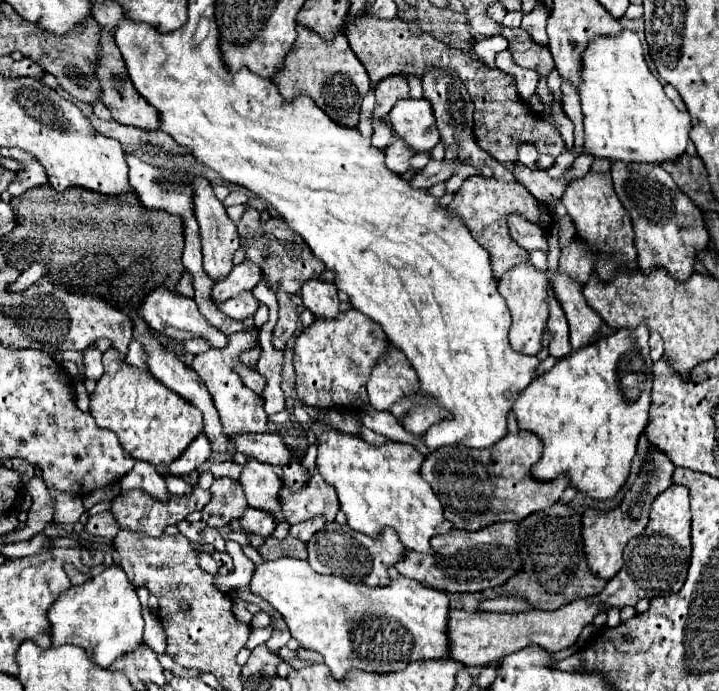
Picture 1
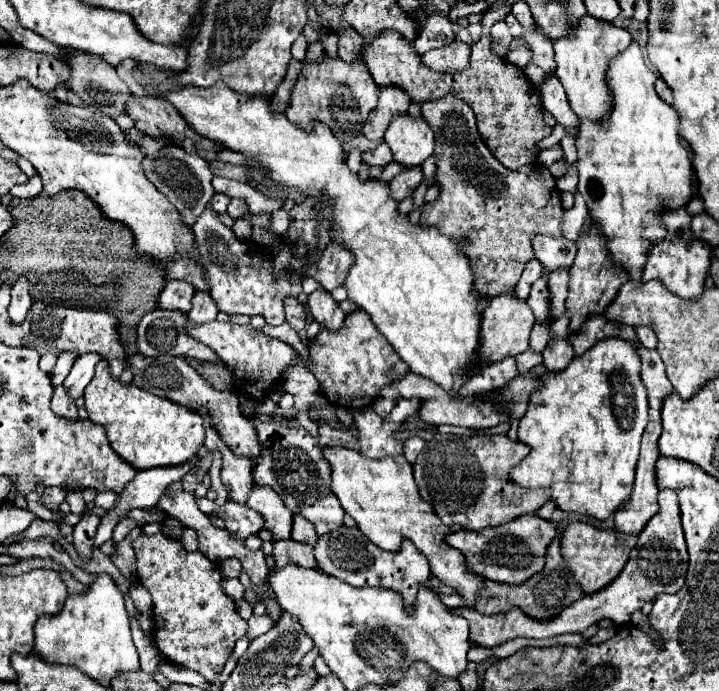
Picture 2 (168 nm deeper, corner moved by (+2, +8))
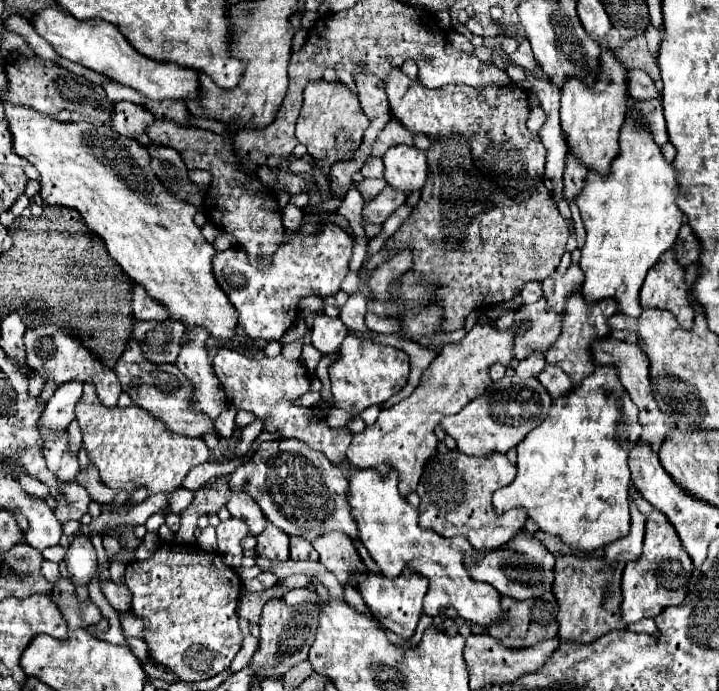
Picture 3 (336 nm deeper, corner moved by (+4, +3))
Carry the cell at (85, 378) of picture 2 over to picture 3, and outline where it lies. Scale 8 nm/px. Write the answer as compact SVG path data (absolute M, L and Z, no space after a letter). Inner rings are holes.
M71 381L69 385L61 385L61 389L55 391L55 395L45 405L41 419L37 423L37 429L41 433L41 443L55 441L59 433L63 433L69 423L75 419L73 409L79 401L83 391L83 385L77 385L77 381Z

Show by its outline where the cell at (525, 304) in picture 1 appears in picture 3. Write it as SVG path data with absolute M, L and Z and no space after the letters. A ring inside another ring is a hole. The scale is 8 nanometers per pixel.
M475 325L461 341L443 345L443 351L423 371L417 389L389 411L381 411L375 425L353 435L347 449L347 463L359 469L377 469L383 477L389 475L389 469L397 471L399 493L407 499L415 491L425 463L437 453L439 439L433 431L441 417L459 413L469 401L485 393L491 385L489 367L493 363L511 363L513 339L515 335L509 329L497 331L491 325Z

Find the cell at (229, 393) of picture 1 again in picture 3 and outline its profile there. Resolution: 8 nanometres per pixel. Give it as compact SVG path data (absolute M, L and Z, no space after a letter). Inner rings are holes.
M291 439L291 453L281 453L279 441L265 441L261 449L241 465L241 469L235 469L235 473L227 477L229 489L233 493L249 493L259 503L265 517L289 537L315 541L325 533L341 531L351 541L359 539L357 523L349 505L349 483L341 467L333 465L319 451L309 447L305 447L305 453L301 451L303 445L297 439ZM301 459L305 459L305 469L299 467Z

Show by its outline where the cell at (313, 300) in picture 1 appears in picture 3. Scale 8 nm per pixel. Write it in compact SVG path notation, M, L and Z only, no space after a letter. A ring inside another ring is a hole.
M317 315L311 329L311 345L319 349L323 355L331 355L339 351L347 333L349 331L339 317L331 319L327 315Z

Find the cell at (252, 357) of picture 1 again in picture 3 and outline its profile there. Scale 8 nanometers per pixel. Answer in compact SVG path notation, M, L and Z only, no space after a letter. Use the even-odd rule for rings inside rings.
M219 349L213 359L213 369L219 377L227 401L235 409L247 409L249 413L257 415L265 423L267 433L279 433L281 439L299 439L311 449L325 453L325 457L335 465L343 463L353 433L347 427L331 429L325 421L313 417L311 408L293 405L297 397L309 391L309 373L299 361L289 361L283 355L277 355L273 359L265 357L261 361L251 361L239 351Z

